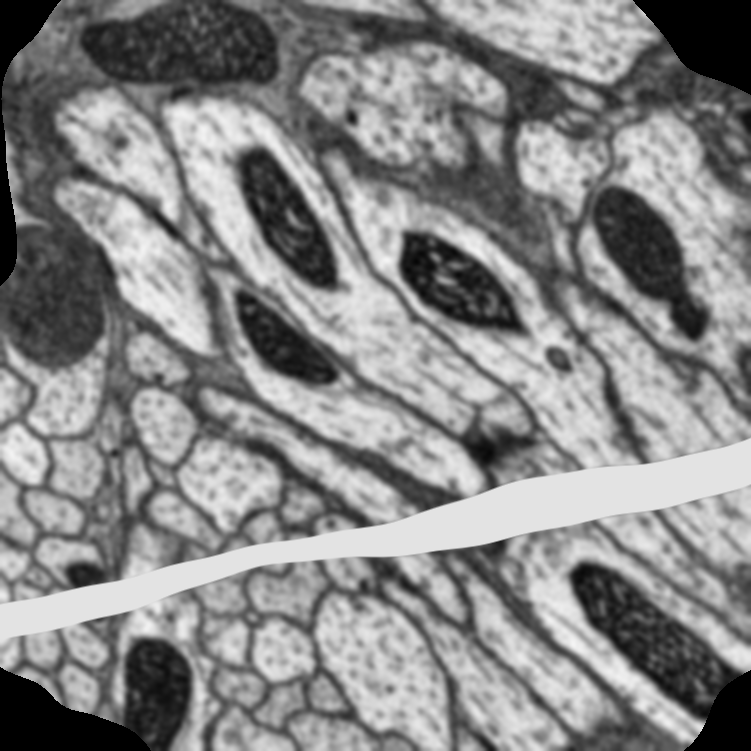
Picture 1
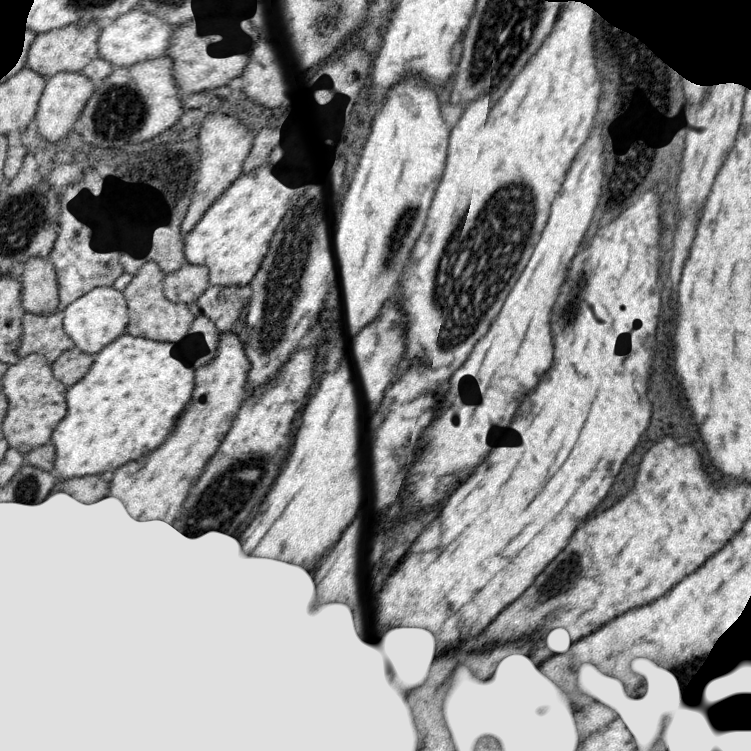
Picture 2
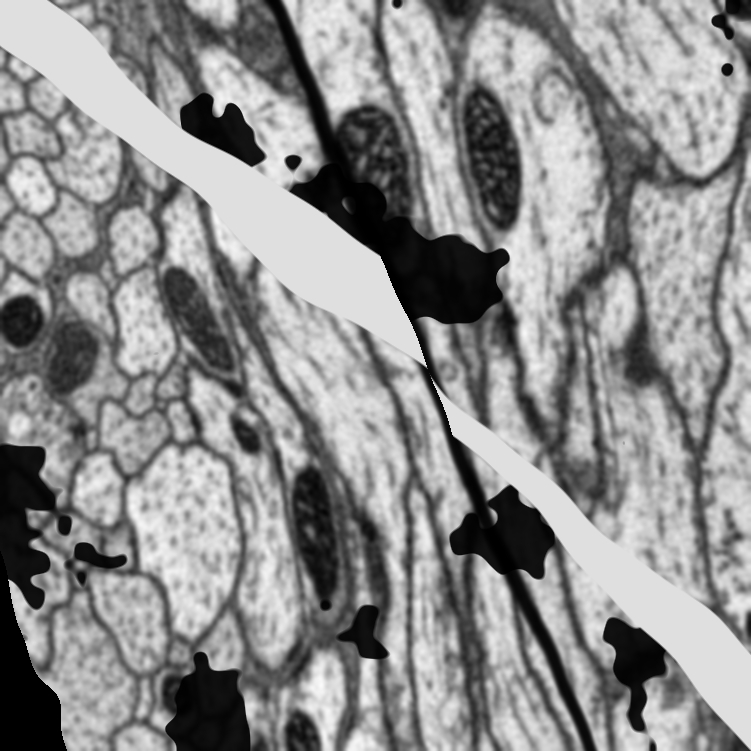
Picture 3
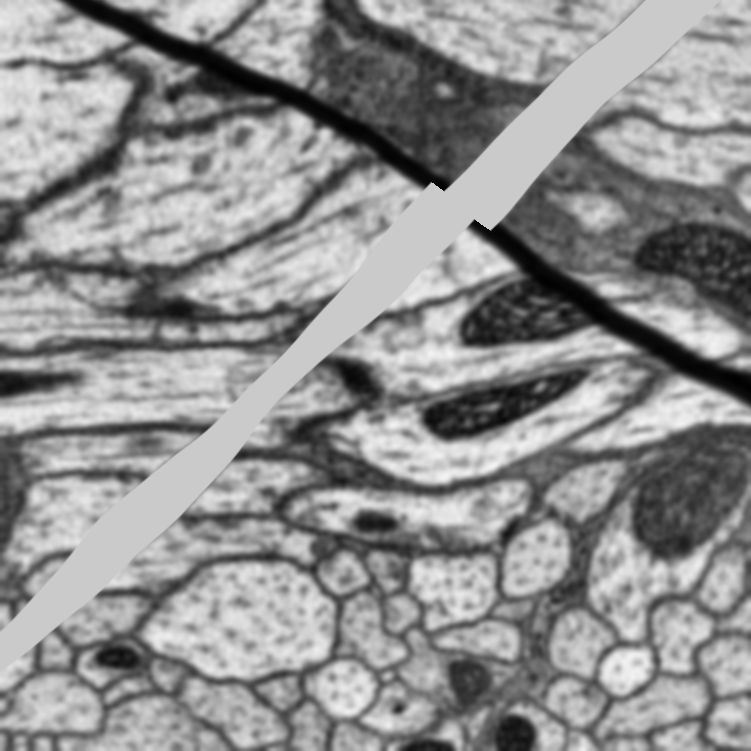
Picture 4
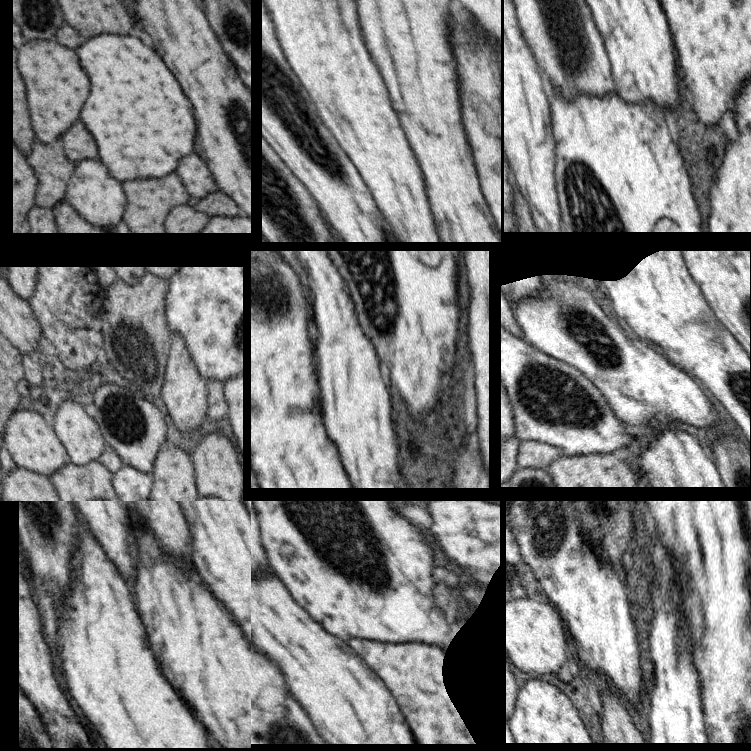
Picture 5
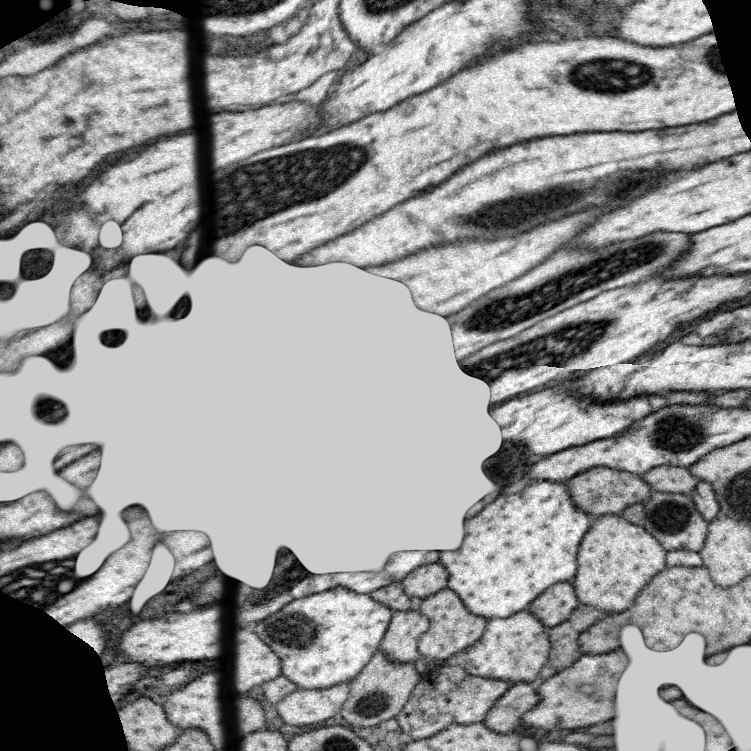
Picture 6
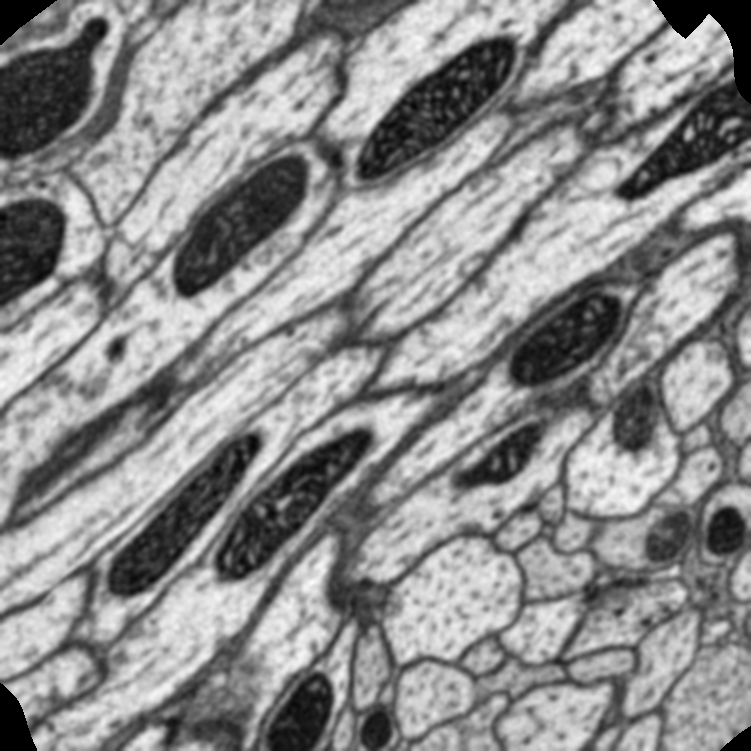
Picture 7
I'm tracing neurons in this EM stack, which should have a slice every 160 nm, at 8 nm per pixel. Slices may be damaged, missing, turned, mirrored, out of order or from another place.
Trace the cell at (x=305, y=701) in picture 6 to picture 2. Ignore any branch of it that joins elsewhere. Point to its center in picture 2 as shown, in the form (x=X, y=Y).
(x=227, y=143)

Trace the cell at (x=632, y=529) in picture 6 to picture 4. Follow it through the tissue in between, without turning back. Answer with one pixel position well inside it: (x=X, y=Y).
(x=249, y=723)

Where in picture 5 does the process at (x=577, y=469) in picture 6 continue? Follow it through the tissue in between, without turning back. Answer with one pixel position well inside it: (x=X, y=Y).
(x=554, y=403)

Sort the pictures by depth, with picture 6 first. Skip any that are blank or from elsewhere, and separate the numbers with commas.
6, 7, 5, 3, 2, 4, 1

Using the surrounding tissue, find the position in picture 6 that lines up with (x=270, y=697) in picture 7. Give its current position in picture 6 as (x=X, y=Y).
(x=691, y=382)

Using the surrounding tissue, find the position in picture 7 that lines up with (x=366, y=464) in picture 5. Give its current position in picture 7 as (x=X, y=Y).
(x=601, y=33)

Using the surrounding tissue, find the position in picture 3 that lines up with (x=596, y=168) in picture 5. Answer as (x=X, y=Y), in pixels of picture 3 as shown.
(x=522, y=207)

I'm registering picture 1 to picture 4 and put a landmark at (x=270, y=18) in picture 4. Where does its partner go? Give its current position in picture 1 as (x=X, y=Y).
(x=639, y=128)

